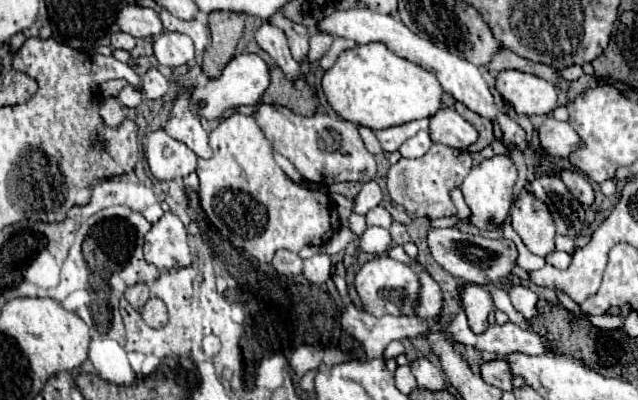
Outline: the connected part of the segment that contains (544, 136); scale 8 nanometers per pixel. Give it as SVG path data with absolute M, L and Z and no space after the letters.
M548 116L544 122L536 126L540 146L548 156L560 156L566 158L576 146L580 146L578 134L570 128L568 122L560 122L552 116Z

